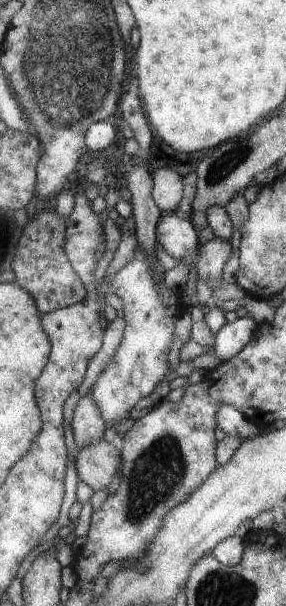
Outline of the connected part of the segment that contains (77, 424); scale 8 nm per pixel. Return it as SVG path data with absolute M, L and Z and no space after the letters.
M92 396L79 400L71 423L78 449L84 449L96 441L104 441L104 431L108 429L108 424L104 421L100 405Z

